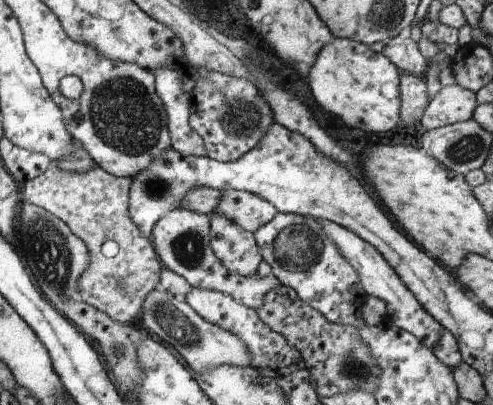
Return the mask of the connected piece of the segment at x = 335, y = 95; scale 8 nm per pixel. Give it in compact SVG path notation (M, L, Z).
M338 39L322 47L318 53L312 68L309 70L308 80L312 94L318 104L326 110L338 116L346 126L358 128L364 132L374 132L374 134L384 134L396 128L401 120L401 92L400 72L395 64L392 64L382 53L372 51L368 45L359 43L353 39Z

